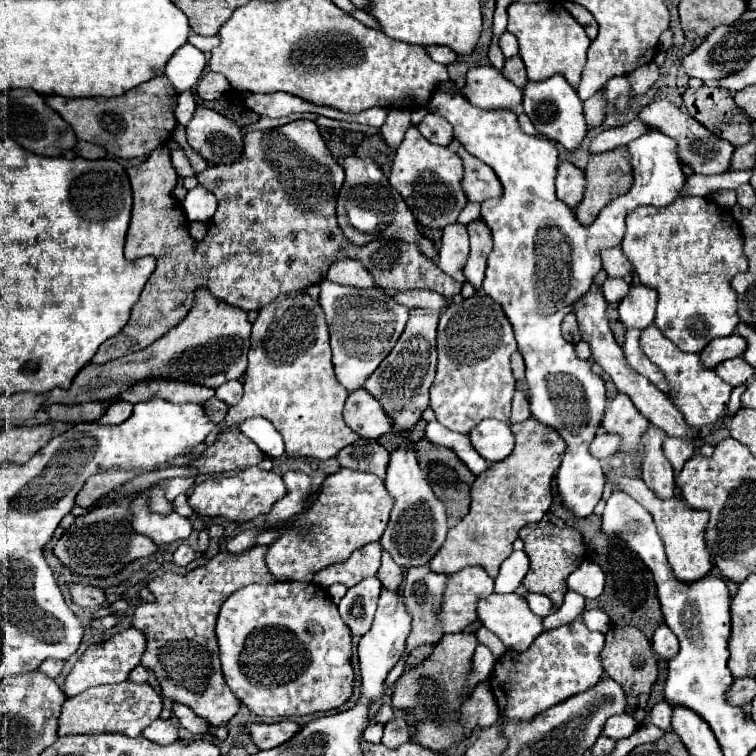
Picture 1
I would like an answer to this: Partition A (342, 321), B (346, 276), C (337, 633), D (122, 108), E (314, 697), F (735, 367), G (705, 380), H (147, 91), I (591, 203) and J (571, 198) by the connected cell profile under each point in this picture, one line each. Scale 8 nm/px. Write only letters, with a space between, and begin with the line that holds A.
A
B
C E
D H
F
G
I
J

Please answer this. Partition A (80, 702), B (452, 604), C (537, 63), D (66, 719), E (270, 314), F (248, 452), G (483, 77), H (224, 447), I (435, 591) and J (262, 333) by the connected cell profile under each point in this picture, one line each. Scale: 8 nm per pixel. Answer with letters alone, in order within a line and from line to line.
A D
B
C
E J
F H
G
I

